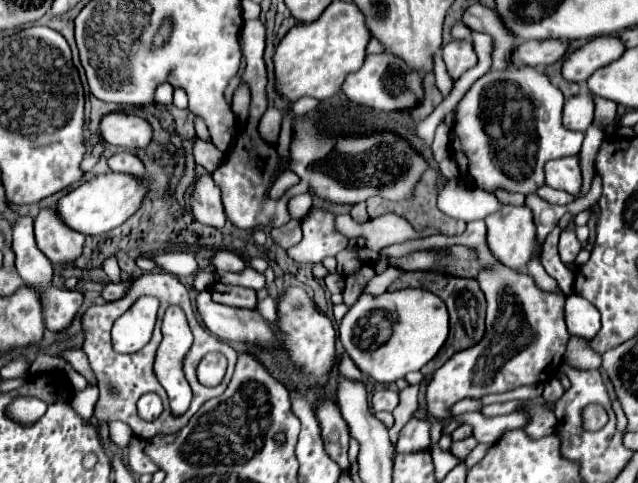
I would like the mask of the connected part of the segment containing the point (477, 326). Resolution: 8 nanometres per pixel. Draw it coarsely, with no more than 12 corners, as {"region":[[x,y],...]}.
{"region":[[404,272],[390,290],[422,288],[450,312],[450,334],[420,372],[430,378],[484,336],[486,298],[476,280]]}

